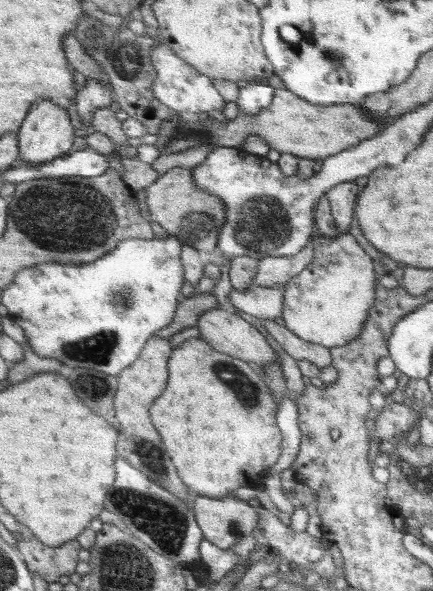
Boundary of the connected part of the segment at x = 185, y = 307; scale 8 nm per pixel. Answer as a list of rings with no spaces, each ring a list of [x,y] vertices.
[[[212,292],[195,293],[178,304],[177,314],[174,315],[170,326],[157,332],[160,338],[169,339],[174,334],[188,327],[194,327],[201,315],[218,308],[218,301]]]

